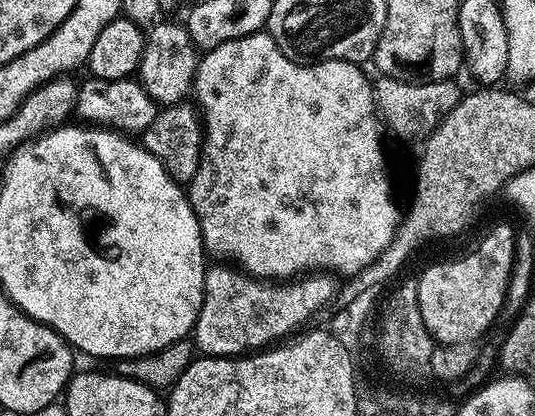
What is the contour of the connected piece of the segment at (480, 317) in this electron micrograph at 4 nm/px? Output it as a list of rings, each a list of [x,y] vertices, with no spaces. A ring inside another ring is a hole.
[[[498,225],[482,242],[478,249],[471,251],[459,261],[442,261],[439,265],[430,265],[417,278],[418,302],[423,315],[424,327],[438,345],[464,344],[477,342],[490,329],[490,324],[499,320],[502,304],[505,303],[511,273],[514,269],[515,226]]]

